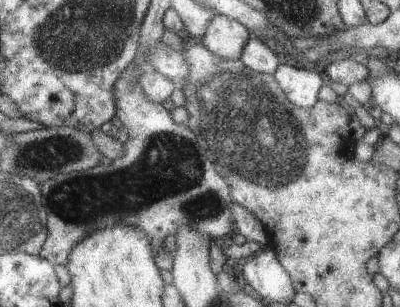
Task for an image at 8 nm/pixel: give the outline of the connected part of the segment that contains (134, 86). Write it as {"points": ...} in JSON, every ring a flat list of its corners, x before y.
{"points":[[131,58,127,67,121,72,120,78,113,85,113,99,115,100,116,121,129,135,127,142,125,143,126,154,110,164,99,164,90,170,81,170,78,172,71,172,70,174,59,174,56,178,49,181,37,182,40,190,42,191,42,202,45,204,46,212,48,213,48,230,49,235,40,256,48,259,53,265,64,265,67,267,68,259,70,258,70,251,76,246,76,243,82,242,82,239,89,237,95,230,100,230,106,227,114,226,115,224,129,224,135,227,143,228,152,239,152,246,154,254,157,253,157,249,164,246,163,241,167,235,173,235,176,237,181,226,188,225,199,229,202,234,211,237,211,239,221,240,225,236,231,237,235,232,234,215,232,212,233,196,231,193,230,185,228,181,215,169,213,161,207,157,209,155,209,149,205,145,205,141,197,133,195,133,187,124,180,124,176,122,176,119,172,116,172,113,165,109,160,103,155,103,145,93,144,87,141,85,140,77,144,73,145,68,140,66,140,63]]}

